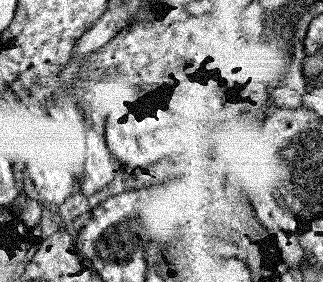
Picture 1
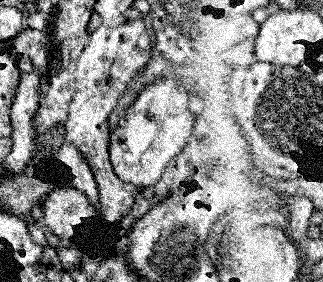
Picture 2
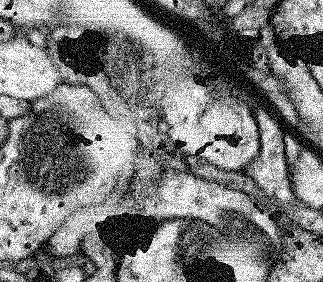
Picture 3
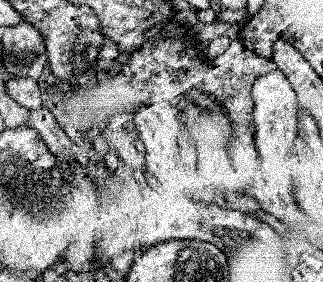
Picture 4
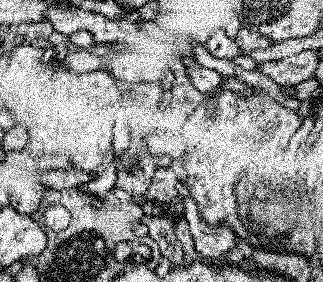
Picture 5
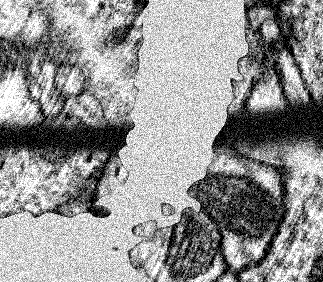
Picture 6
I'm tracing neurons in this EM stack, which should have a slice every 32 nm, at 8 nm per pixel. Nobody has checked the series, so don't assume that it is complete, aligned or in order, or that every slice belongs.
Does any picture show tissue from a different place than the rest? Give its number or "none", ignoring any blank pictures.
5

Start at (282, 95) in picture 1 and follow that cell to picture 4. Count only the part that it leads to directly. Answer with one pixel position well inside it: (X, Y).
(17, 117)

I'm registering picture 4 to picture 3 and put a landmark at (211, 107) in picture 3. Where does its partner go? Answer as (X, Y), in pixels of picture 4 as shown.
(182, 133)

